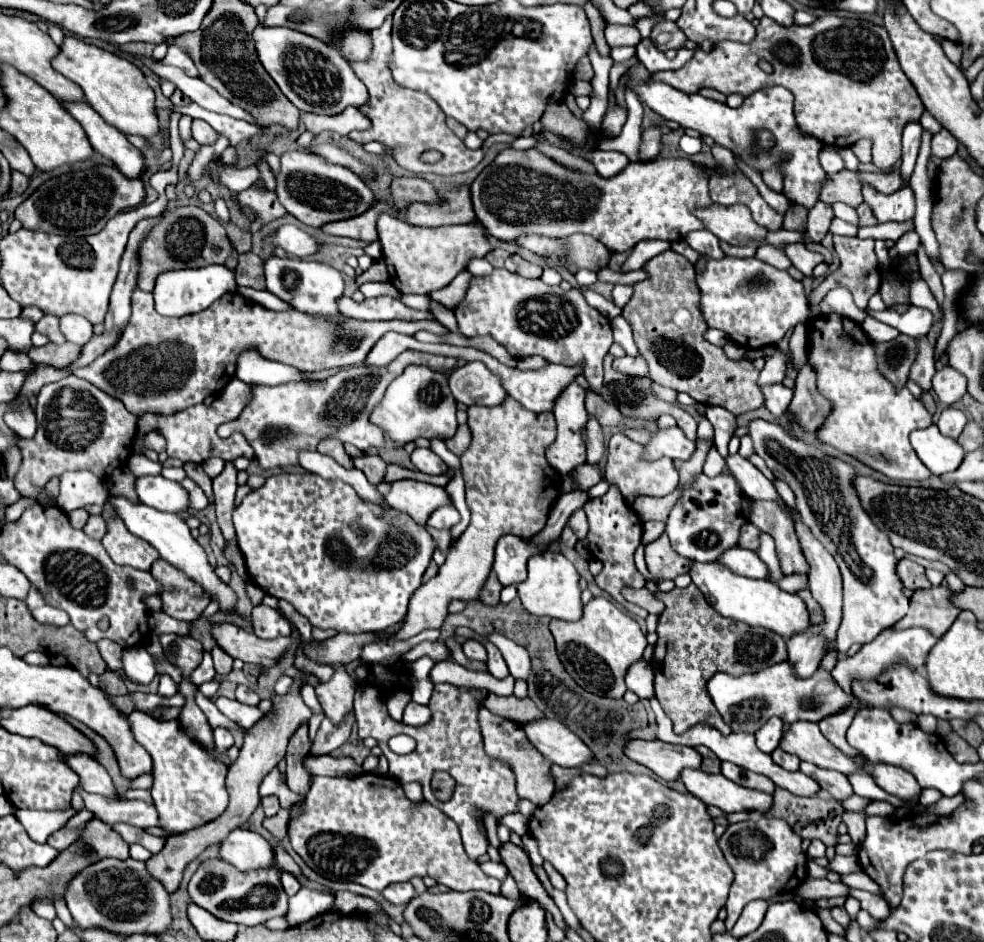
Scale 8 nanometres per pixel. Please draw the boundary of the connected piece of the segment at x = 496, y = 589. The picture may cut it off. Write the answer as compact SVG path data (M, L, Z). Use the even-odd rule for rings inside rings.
M492 571L488 577L488 587L482 587L482 591L480 591L480 603L498 605L500 603L500 591L502 591L502 585L496 579L496 573Z

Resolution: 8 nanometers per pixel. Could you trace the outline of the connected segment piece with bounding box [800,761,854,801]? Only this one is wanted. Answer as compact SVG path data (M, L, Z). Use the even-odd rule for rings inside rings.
M802 761L800 763L800 771L808 777L812 777L820 789L828 791L836 801L842 801L846 797L850 797L854 791L852 791L852 785L848 783L848 777L838 773L838 771L832 771L832 769L820 769L818 765L814 763L808 763L808 761Z

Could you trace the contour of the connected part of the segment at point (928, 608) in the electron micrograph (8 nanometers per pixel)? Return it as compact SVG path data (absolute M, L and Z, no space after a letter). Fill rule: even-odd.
M948 585L914 591L908 615L900 623L896 623L894 629L908 629L912 625L920 625L930 629L932 635L942 637L962 611L950 601L952 595L954 593Z

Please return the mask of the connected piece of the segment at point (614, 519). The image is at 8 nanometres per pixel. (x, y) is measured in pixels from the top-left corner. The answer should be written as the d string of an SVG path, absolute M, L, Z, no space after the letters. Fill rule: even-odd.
M610 487L610 491L604 497L596 497L592 501L588 501L584 505L586 517L588 517L588 551L594 559L602 561L602 571L596 575L596 585L600 589L604 589L608 595L612 595L620 605L624 605L632 615L638 615L642 619L646 619L648 611L628 603L622 597L622 587L634 587L634 589L642 589L646 587L646 577L636 569L634 565L634 551L640 545L642 539L642 521L638 519L638 515L632 511L630 505L624 503L622 493L618 491L618 487Z

